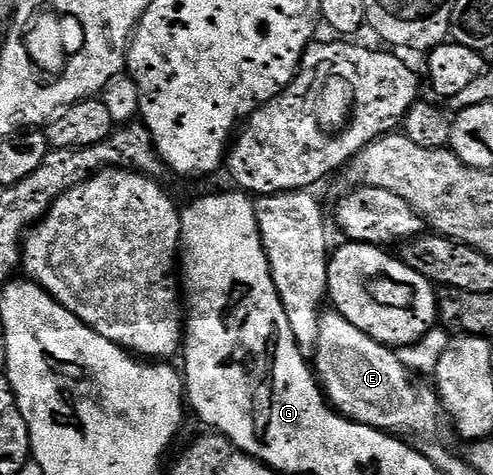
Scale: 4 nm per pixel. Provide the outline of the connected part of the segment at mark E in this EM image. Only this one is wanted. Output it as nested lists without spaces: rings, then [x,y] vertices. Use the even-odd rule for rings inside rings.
[[[337,310],[327,311],[323,315],[316,355],[316,368],[329,403],[347,420],[354,420],[357,424],[369,428],[380,428],[391,434],[406,434],[402,432],[432,431],[438,424],[438,415],[443,415],[444,409],[437,391],[433,387],[418,389],[414,385],[415,377],[410,369],[404,366],[404,362],[400,362],[393,347],[373,340],[371,336],[364,334],[364,330],[356,330],[356,326],[352,326],[352,322],[348,322],[348,318]]]

